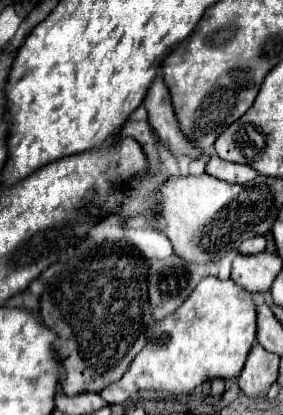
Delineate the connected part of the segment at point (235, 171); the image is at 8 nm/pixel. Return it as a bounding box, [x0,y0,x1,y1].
[207,156,257,184]

